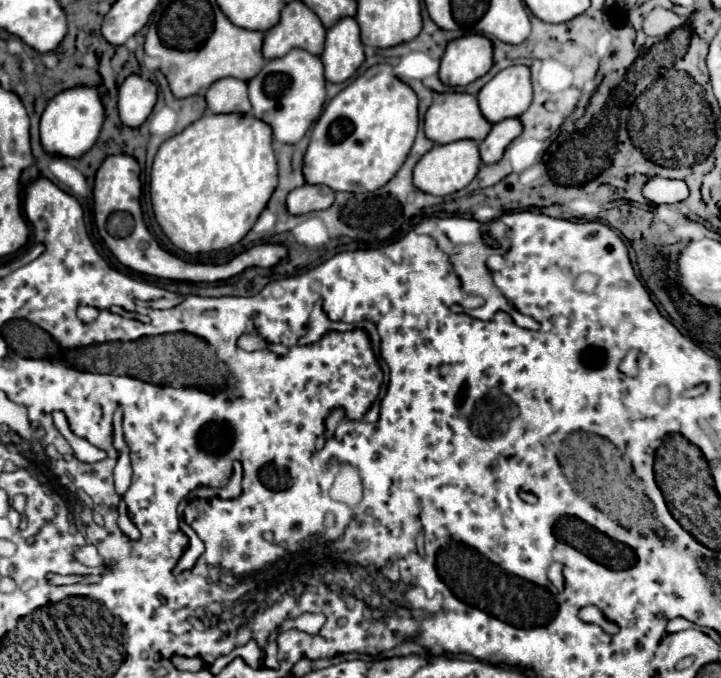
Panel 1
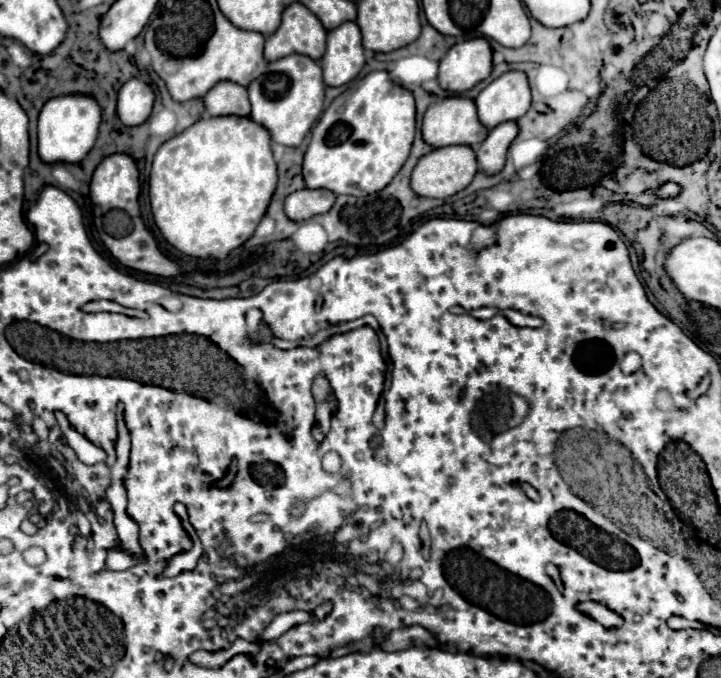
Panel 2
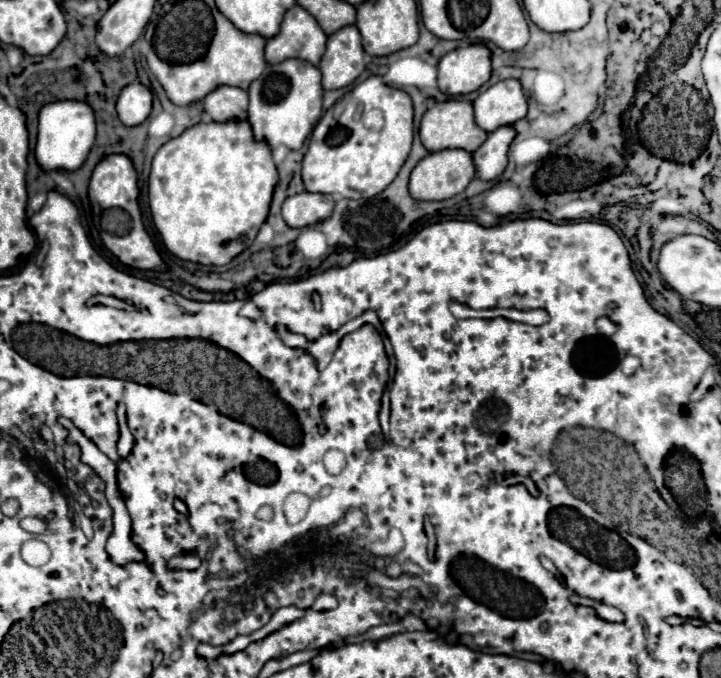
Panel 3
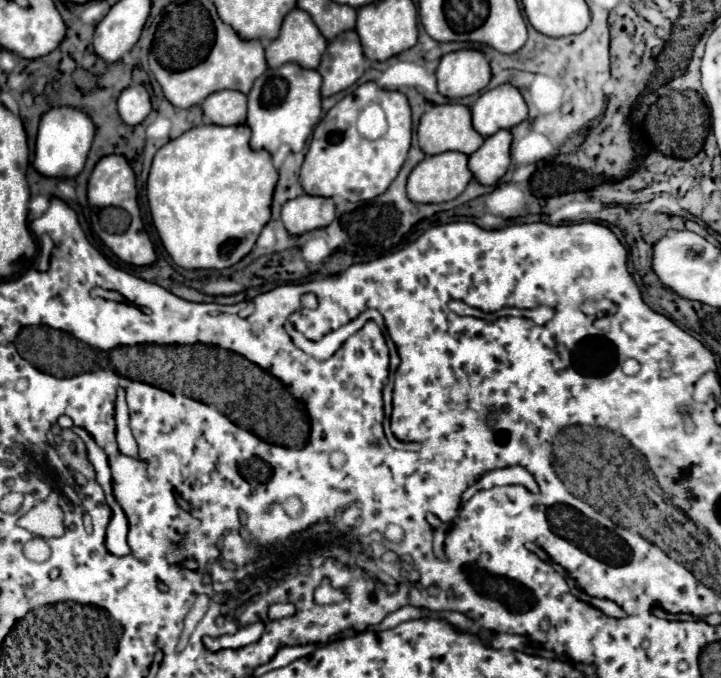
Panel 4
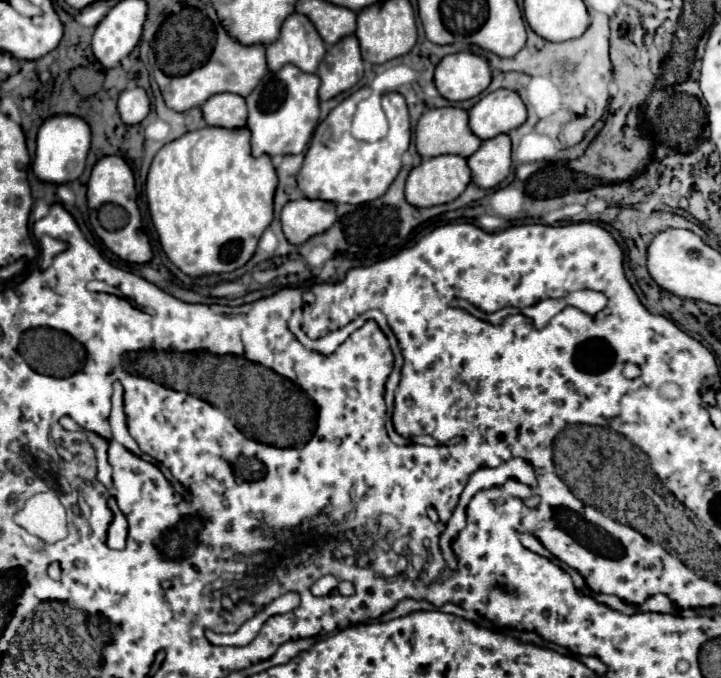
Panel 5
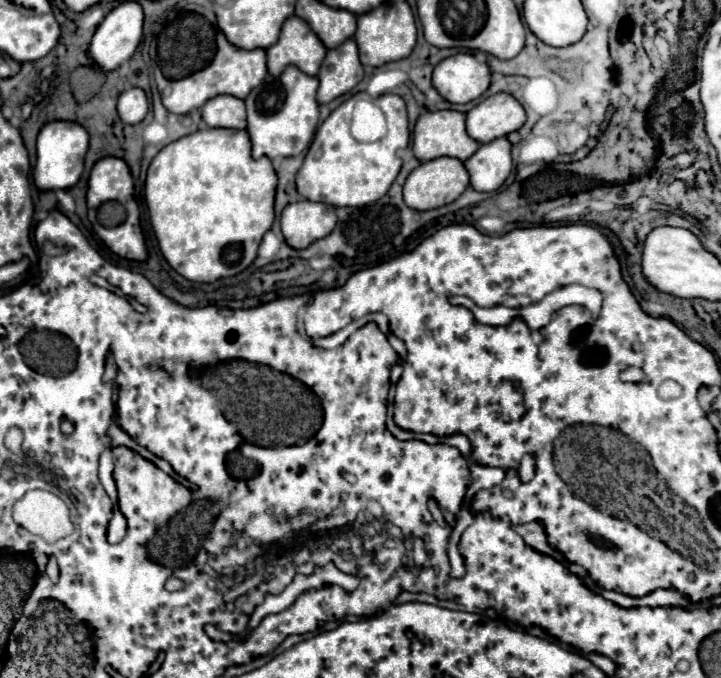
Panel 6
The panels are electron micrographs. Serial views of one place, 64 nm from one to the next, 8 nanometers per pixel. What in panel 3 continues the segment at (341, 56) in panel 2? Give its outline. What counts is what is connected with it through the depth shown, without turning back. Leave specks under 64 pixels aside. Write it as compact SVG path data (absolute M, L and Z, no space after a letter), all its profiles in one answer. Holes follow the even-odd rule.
M344 26L338 32L328 36L328 46L326 52L318 64L322 70L322 86L324 90L336 90L352 84L362 72L364 72L364 48L360 40L360 32L356 26Z

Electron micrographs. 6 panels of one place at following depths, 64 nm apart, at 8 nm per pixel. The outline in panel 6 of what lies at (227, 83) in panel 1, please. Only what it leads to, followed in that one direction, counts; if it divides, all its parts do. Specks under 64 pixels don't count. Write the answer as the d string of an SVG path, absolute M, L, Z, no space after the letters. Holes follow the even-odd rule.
M216 96L212 100L208 100L208 104L204 104L200 108L202 118L208 126L212 128L234 128L234 130L244 130L244 120L246 120L246 112L244 112L244 100L236 98L236 96Z

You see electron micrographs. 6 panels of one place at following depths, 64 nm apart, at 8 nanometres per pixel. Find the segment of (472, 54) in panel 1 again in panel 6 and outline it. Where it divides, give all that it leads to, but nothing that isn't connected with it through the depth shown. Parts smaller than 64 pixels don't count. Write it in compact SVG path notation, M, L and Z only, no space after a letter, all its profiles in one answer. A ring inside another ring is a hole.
M454 54L434 68L432 84L448 102L464 104L476 100L490 86L490 70L472 54Z

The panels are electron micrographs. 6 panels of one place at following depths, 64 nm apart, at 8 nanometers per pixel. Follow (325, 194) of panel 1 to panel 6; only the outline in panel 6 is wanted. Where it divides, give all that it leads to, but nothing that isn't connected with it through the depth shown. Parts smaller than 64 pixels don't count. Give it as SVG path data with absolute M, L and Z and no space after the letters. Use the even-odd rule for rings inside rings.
M300 200L284 208L280 222L286 242L292 248L300 250L332 232L332 228L336 226L336 212L334 206Z

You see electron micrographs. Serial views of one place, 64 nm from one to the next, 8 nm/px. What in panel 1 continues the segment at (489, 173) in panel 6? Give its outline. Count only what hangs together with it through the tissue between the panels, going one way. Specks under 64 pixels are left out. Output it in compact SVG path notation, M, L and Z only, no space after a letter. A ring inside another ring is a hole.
M504 118L492 124L490 134L480 142L480 156L484 164L494 164L502 158L504 148L522 134L522 122L518 118Z

